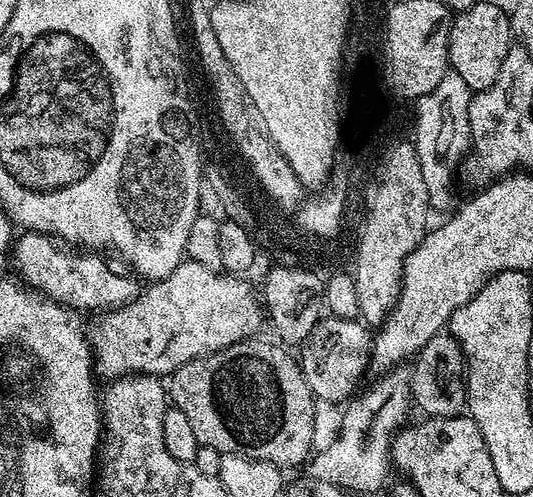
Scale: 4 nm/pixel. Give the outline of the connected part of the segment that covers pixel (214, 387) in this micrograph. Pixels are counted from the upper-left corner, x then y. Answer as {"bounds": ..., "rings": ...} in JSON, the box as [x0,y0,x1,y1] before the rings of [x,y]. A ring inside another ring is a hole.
{"bounds":[167,339,315,467],"rings":[[[246,339],[235,343],[231,347],[221,349],[217,353],[211,353],[207,357],[197,357],[193,361],[188,361],[183,367],[179,367],[168,378],[167,381],[167,397],[171,402],[172,408],[183,411],[189,422],[191,422],[191,431],[195,431],[195,439],[198,445],[206,445],[207,447],[215,447],[221,454],[238,453],[239,455],[247,455],[251,459],[259,459],[266,461],[278,467],[286,467],[285,465],[301,465],[308,459],[309,453],[314,452],[313,432],[315,431],[315,411],[313,410],[314,396],[311,387],[307,387],[307,379],[303,379],[303,371],[299,364],[298,358],[293,357],[288,348],[284,344],[273,341],[257,341],[258,339]]]}

